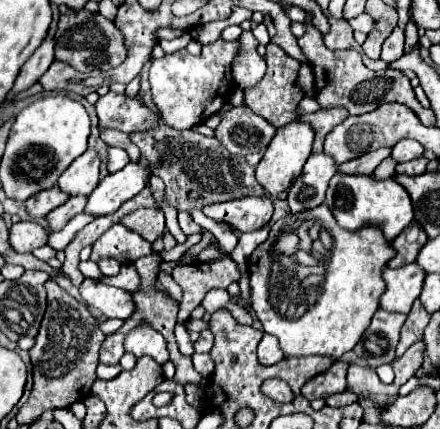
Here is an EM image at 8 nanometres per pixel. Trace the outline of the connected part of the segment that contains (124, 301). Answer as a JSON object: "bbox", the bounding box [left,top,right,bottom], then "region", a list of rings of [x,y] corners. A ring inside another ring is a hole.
{"bbox":[79,280,135,320],"region":[[[83,280],[83,284],[79,286],[79,292],[89,306],[97,308],[107,318],[125,320],[135,310],[135,304],[129,292],[97,280]]]}

